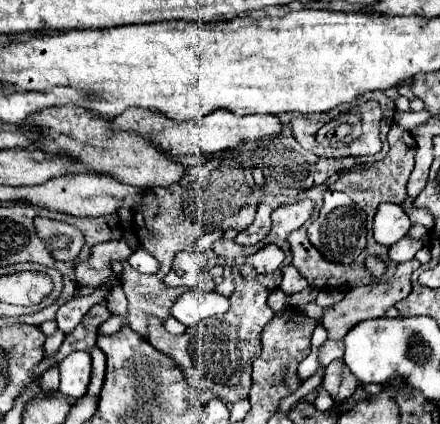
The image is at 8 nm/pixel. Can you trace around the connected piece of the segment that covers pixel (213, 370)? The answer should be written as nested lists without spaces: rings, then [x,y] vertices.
[[[266,244],[251,256],[237,257],[232,265],[236,290],[232,294],[230,310],[216,318],[208,318],[208,322],[200,322],[194,328],[186,328],[182,336],[166,332],[164,326],[150,318],[150,344],[162,354],[170,356],[192,386],[218,394],[222,402],[238,402],[248,398],[252,388],[252,360],[256,354],[260,354],[260,330],[274,312],[266,304],[268,290],[258,280],[244,280],[239,267],[249,263],[258,274],[268,274],[274,272],[284,259],[285,252],[276,244]]]

